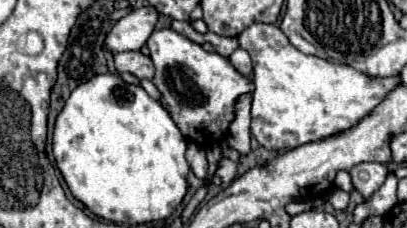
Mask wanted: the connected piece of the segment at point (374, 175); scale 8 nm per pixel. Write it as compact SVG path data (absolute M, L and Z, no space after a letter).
M357 164L355 168L351 168L353 186L355 186L355 190L359 190L363 194L365 200L375 190L379 190L379 186L385 182L387 174L389 174L389 168L385 164Z

